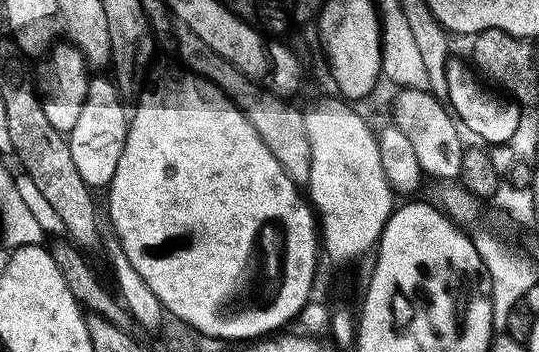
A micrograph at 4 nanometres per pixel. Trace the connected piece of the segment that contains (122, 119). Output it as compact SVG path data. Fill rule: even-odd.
M100 75L91 80L83 114L80 115L79 122L68 137L76 169L92 191L105 190L114 181L127 143L130 122L129 110L126 111L117 87L110 80L102 77L105 76Z

